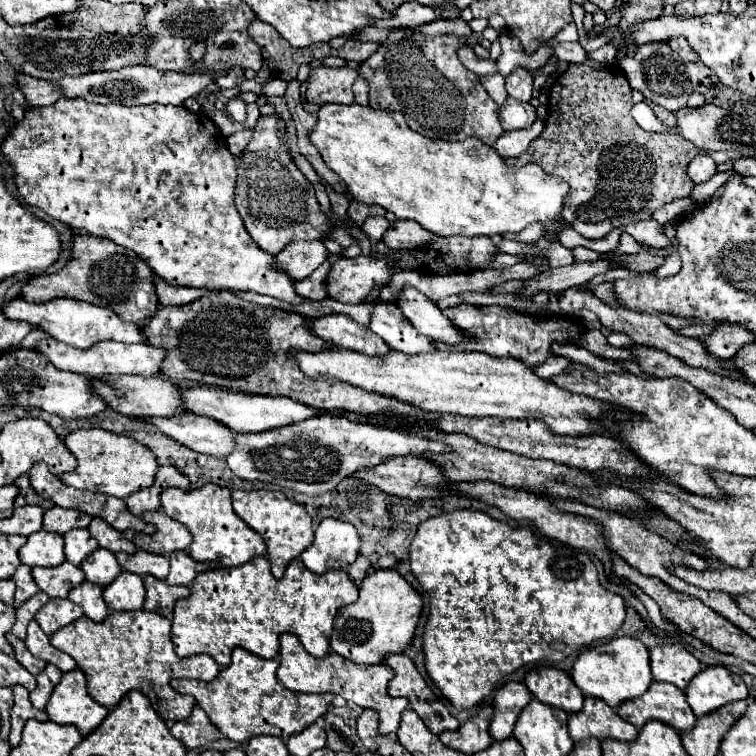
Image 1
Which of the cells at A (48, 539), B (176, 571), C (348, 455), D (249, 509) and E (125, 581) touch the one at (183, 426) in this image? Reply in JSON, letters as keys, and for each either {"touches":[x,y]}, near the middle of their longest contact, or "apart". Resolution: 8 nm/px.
{"A":"apart","B":"apart","C":{"touches":[232,448]},"D":"apart","E":"apart"}

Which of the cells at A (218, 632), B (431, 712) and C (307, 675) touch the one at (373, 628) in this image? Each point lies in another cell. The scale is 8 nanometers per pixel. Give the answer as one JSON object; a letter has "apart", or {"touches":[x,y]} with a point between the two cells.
{"A":{"touches":[337,613]},"B":{"touches":[390,654]},"C":{"touches":[352,660]}}

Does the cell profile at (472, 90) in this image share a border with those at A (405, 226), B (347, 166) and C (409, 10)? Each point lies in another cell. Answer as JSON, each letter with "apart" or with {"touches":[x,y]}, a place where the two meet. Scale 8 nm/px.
{"A":"apart","B":{"touches":[424,134]},"C":{"touches":[401,27]}}

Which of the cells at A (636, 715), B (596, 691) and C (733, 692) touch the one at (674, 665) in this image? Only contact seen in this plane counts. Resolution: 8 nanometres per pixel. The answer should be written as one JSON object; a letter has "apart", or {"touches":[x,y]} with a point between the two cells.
{"A":{"touches":[669,683]},"B":{"touches":[649,664]},"C":{"touches":[692,678]}}

